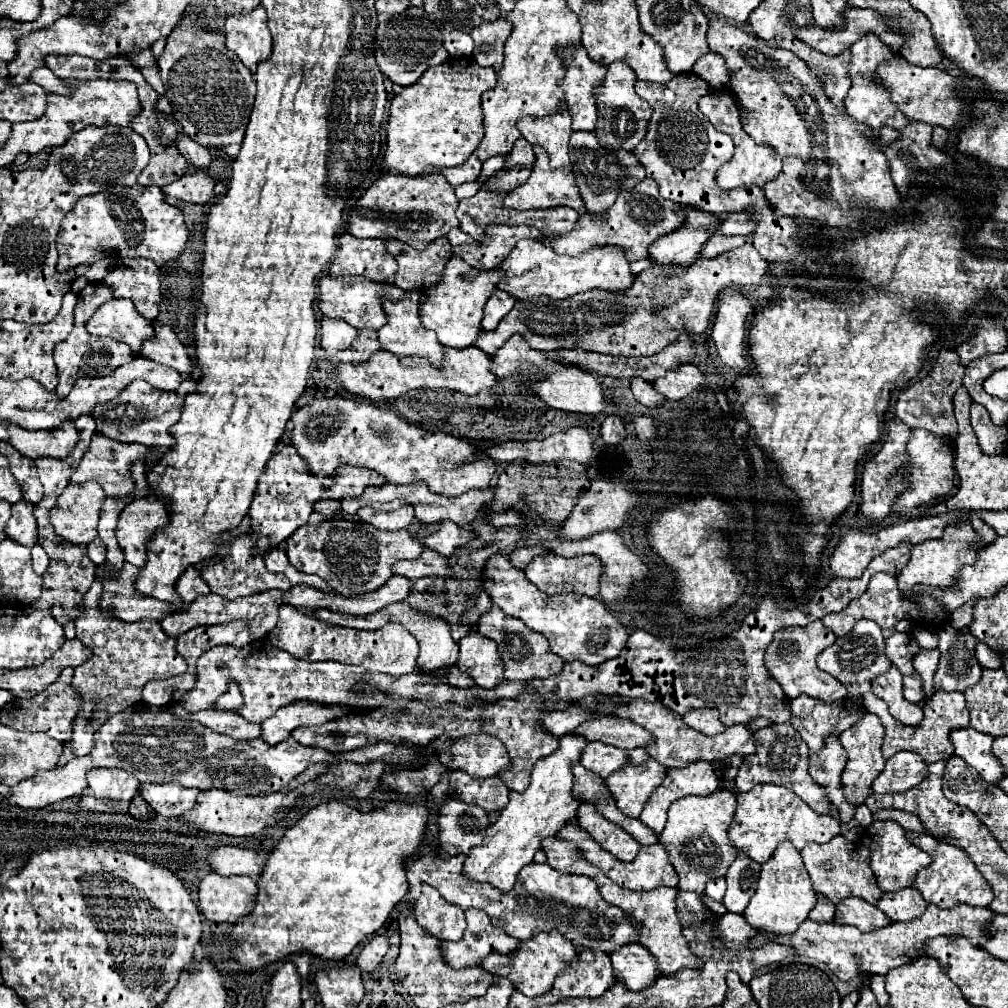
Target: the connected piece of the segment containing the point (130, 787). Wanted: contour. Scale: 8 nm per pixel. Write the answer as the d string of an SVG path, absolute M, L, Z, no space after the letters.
M93 768L87 772L87 782L97 796L121 798L125 804L133 800L139 786L139 780L121 768Z

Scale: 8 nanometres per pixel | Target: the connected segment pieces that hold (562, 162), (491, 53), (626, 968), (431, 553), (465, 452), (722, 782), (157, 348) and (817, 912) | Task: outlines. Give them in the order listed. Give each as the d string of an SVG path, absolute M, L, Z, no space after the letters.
M557 110L543 118L521 118L517 120L517 128L529 144L539 144L549 152L553 168L571 166L569 136L573 134L573 130L569 110Z
M497 18L493 22L485 22L471 30L471 38L475 42L473 58L479 66L493 66L497 72L503 62L503 46L509 38L513 26L505 18Z
M625 944L609 954L615 978L629 990L641 990L657 980L657 962L637 944Z
M425 548L421 552L419 558L415 560L407 560L407 562L395 562L391 566L391 572L409 580L417 580L417 578L425 578L425 576L451 576L449 568L447 568L447 558L441 558L441 554L437 554L435 550Z
M349 398L311 400L309 404L293 412L289 426L291 426L291 444L297 448L297 454L307 462L307 468L313 476L335 476L339 466L359 466L375 470L377 474L385 476L389 484L411 484L421 480L429 486L433 494L455 498L471 488L491 486L491 478L495 474L495 462L491 458L477 458L477 462L465 462L465 458L469 458L469 454L477 450L469 442L459 440L445 432L427 432L419 426L405 422L391 410L383 410L373 404L355 402Z
M731 756L731 758L711 762L711 766L713 766L713 770L719 778L719 788L721 790L731 790L733 788L733 782L735 782L735 776L737 776L737 770L739 770L741 762L743 762L743 758L739 758L739 756Z
M153 320L153 328L155 328L155 338L143 342L139 354L163 366L175 368L183 378L189 378L193 362L185 354L185 346L179 342L177 334L167 324L159 324L157 320Z
M817 894L817 904L811 910L809 918L813 922L833 922L833 914L835 914L835 904L829 902L823 894Z

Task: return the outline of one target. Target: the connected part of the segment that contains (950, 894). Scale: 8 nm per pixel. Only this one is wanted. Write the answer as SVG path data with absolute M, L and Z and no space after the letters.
M907 830L905 836L909 842L913 842L917 848L925 850L931 856L931 864L925 866L923 870L919 870L913 880L913 888L917 888L929 904L935 904L939 908L953 908L957 904L989 906L989 902L993 900L993 890L989 888L989 884L985 882L981 872L975 868L973 860L965 852L961 852L961 848L941 844L933 836L919 834L913 830Z

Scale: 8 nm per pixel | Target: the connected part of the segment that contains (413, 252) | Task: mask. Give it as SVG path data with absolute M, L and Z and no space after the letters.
M447 238L433 240L425 250L412 249L397 240L387 240L387 252L397 260L395 286L403 290L425 290L425 286L433 286L441 270L445 269L447 260L451 258Z

